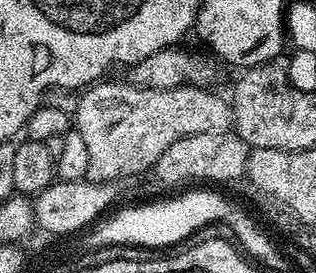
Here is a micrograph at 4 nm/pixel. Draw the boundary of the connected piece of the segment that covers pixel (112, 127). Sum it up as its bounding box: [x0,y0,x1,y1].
[72,79,234,183]

